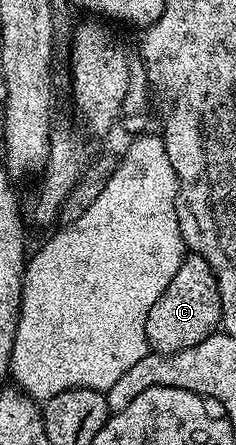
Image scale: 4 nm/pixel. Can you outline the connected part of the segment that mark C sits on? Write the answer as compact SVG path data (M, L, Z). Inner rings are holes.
M185 255L182 266L178 266L178 274L174 274L174 278L170 278L170 286L166 286L162 298L158 298L158 302L154 302L154 306L150 306L150 314L146 318L146 338L149 349L161 356L190 350L190 346L198 346L198 342L213 335L220 323L220 295L216 279L210 270L210 262L206 262L206 258L201 256Z

